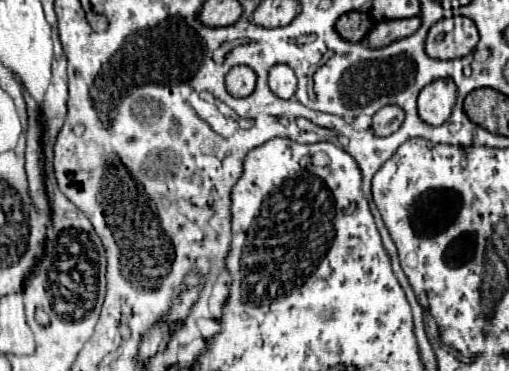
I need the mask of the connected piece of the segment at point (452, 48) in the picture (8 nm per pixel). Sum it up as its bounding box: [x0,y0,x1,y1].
[425,16,479,60]

